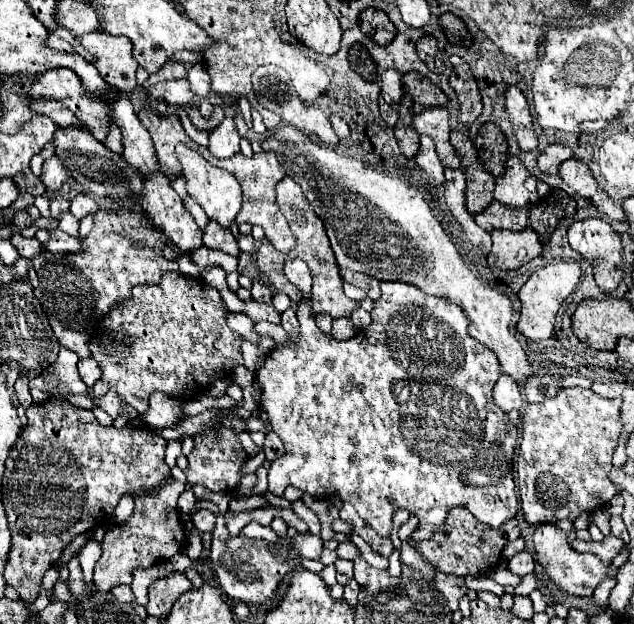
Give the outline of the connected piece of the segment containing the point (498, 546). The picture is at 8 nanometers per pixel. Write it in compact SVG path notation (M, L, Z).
M455 506L447 514L445 524L441 524L429 540L415 542L415 550L441 572L451 572L457 576L487 576L497 570L501 552L511 540L515 540L515 520L505 522L501 528L489 528L487 524L481 524L465 506Z

